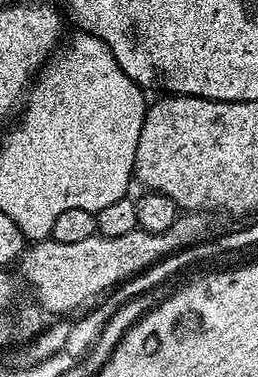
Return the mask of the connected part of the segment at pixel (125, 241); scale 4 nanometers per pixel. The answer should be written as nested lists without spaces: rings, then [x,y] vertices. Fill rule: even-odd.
[[[179,215],[173,225],[161,234],[150,234],[138,228],[129,231],[129,235],[96,235],[80,239],[78,243],[57,243],[50,239],[36,241],[24,248],[17,262],[17,273],[48,314],[71,313],[82,305],[90,306],[123,281],[145,272],[164,257],[195,245],[203,237],[203,221],[199,217],[202,216]]]

